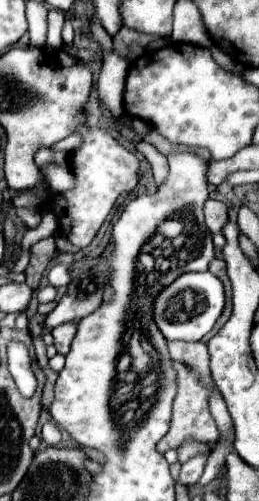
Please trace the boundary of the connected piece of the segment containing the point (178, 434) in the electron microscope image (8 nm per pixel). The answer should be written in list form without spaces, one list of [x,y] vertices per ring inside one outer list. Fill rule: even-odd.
[[[174,363],[174,367],[178,371],[178,395],[174,399],[170,431],[158,443],[158,451],[166,453],[168,449],[178,449],[186,441],[200,441],[200,443],[206,443],[206,445],[214,445],[218,441],[220,433],[218,433],[216,423],[214,423],[214,419],[210,417],[210,411],[208,411],[208,389],[198,381],[196,373],[190,373],[184,365]]]

